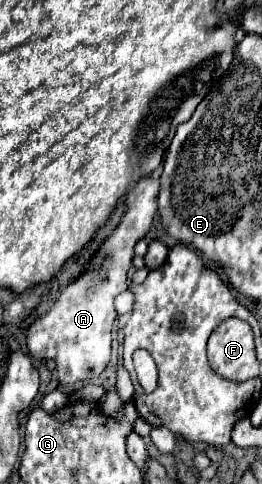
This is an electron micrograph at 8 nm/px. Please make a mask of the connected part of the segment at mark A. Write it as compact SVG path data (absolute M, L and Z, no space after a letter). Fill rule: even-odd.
M144 177L136 183L134 189L126 193L124 215L120 225L112 235L100 245L100 249L90 257L84 271L60 289L54 305L40 315L26 333L28 351L36 359L54 359L58 363L58 383L72 385L78 381L98 377L110 361L110 343L112 343L112 323L116 317L114 299L128 289L128 269L134 257L134 245L142 239L154 219L156 199L158 199L160 181L154 177Z

